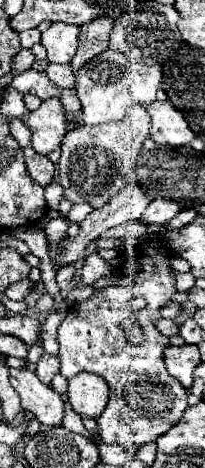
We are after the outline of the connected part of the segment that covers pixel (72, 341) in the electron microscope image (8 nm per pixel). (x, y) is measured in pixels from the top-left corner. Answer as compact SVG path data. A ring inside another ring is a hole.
M148 241L124 251L120 255L120 273L134 281L134 285L124 287L120 299L106 299L106 289L100 289L68 311L58 329L58 359L60 373L66 379L88 371L100 375L108 383L110 401L98 417L100 439L104 443L120 443L138 449L164 435L178 423L188 407L186 389L166 371L162 359L166 347L170 347L170 339L156 329L156 321L162 317L162 305L170 303L178 289L176 271L170 265L170 251L166 251L162 241ZM126 319L140 319L142 343L134 345L128 339L122 327Z

